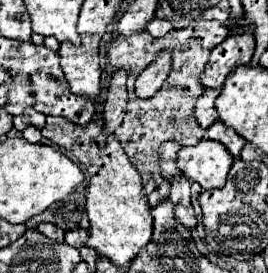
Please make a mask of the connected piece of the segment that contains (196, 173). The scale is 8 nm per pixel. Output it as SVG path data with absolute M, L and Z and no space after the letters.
M209 139L199 141L195 147L183 147L177 155L177 167L183 171L183 175L189 181L199 183L203 189L219 189L227 181L227 173L231 167L233 159L227 155L227 149L221 143L211 143Z

